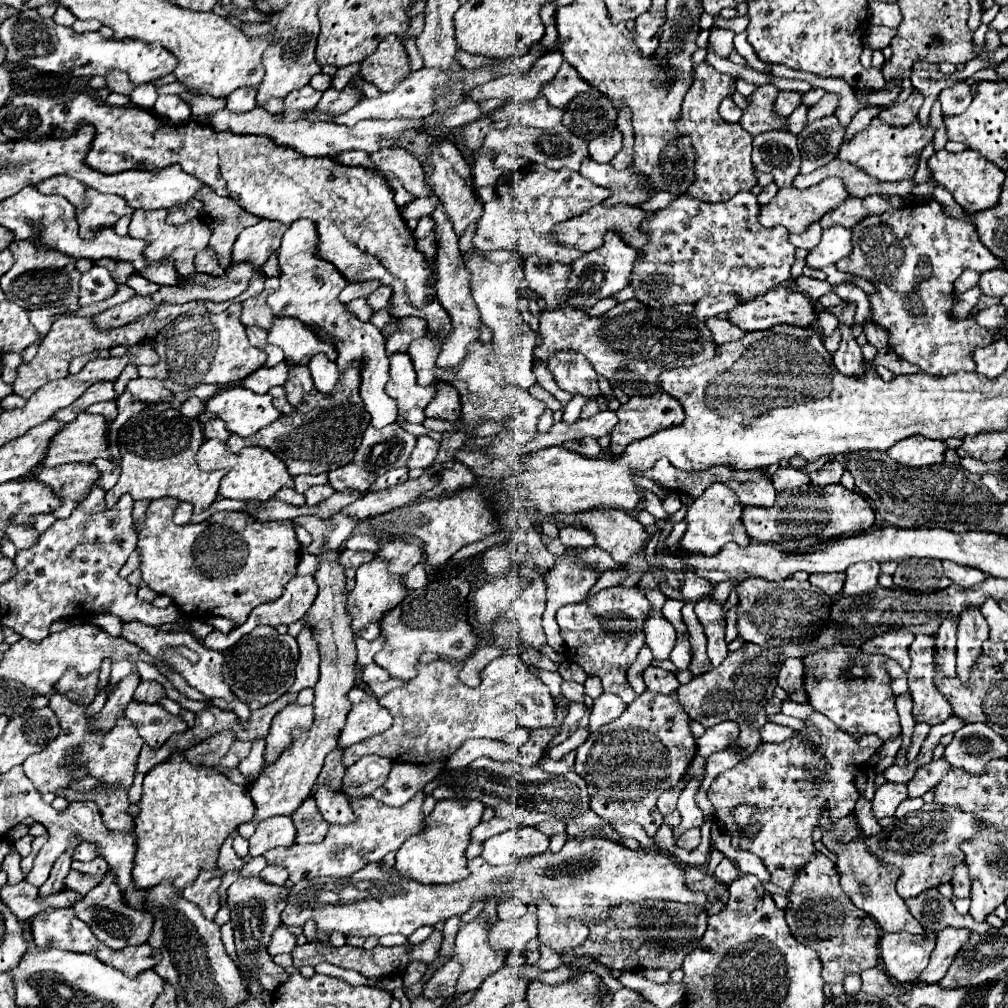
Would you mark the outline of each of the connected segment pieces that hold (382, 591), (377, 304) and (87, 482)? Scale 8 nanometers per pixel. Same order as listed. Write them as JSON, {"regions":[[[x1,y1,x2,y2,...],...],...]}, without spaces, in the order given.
{"regions":[[[376,554,374,560,370,560,368,564,360,566,356,570,356,586,352,592,348,592,348,612,352,616,352,632,358,638,364,640,376,640,378,638,378,628,380,628,380,620,382,614,396,608,406,596,408,596,408,588,404,584,402,576,392,574,390,570,390,562,388,560,380,560,380,556]],[[380,286,376,292,372,292,372,294,366,298,366,302,368,302,368,306,370,306,374,312,378,312,380,308,386,308,386,306,388,306,388,300,390,300,390,296,392,296,390,288,384,288,384,286]],[[70,462,60,464,56,468,44,468,36,472,38,482,48,484,56,496,60,496,62,504,52,512,56,518,66,518,74,506,84,500,88,494,88,488,96,482,100,476,98,468,94,464,82,464,82,462]]]}

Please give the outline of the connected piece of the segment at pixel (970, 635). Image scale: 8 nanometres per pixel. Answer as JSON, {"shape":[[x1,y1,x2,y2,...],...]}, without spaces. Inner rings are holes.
{"shape":[[966,606,958,620,958,652,956,674,966,684,970,668,982,654,982,642,988,638,988,624,976,606]]}

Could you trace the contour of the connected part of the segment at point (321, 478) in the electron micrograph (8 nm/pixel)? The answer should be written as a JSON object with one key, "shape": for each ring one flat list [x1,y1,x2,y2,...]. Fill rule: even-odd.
{"shape":[[318,474,318,476,296,476,294,478,296,482,296,492,304,494,308,488,312,486,320,486,320,484,328,484,328,474]]}

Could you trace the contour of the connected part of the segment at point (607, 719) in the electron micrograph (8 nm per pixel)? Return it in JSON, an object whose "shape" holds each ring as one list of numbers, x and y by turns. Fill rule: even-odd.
{"shape":[[602,694,594,700,592,706,592,714,590,714,590,732,598,730,602,724,610,724,612,720,616,720,616,716,620,716,620,712,624,712,626,704,614,696,614,694]]}

